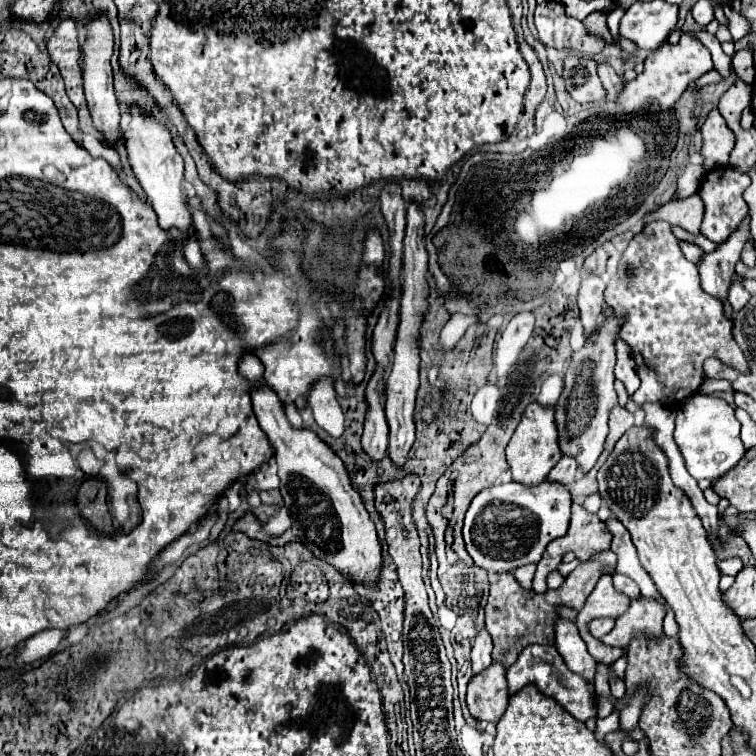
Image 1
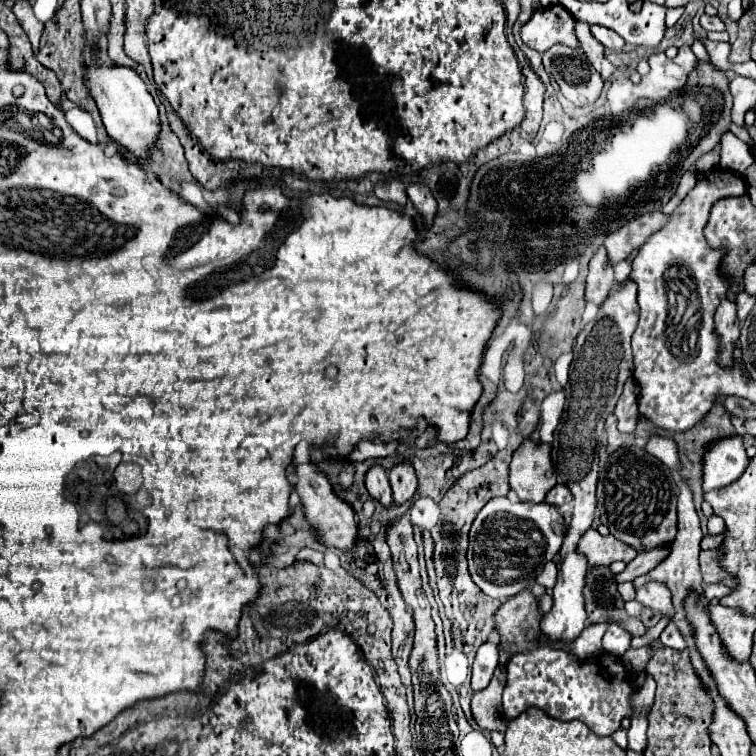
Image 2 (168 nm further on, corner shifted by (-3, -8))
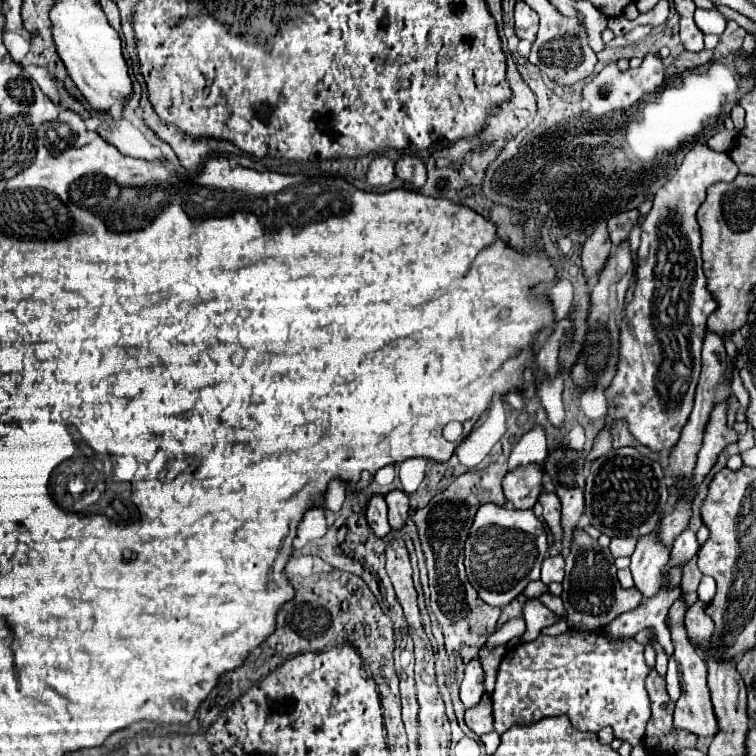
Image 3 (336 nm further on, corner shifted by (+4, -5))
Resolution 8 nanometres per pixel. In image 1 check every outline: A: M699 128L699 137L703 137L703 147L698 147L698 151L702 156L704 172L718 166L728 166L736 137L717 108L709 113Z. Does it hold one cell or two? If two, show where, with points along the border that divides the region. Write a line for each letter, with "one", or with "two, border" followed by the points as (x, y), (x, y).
A: one

